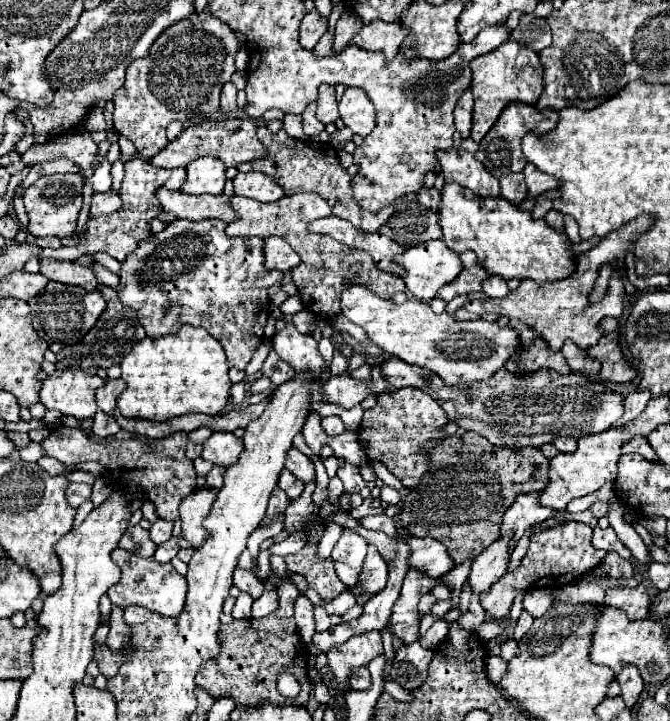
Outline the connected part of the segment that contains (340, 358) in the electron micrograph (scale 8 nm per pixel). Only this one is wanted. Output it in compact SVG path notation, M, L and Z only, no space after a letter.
M335 350L331 360L331 374L343 374L345 370L347 370L347 358L339 350Z

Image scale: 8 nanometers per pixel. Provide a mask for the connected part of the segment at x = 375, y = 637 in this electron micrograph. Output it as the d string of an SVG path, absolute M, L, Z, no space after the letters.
M367 632L349 638L345 644L327 652L329 672L341 688L349 688L351 672L367 666L375 656L383 654L381 632Z

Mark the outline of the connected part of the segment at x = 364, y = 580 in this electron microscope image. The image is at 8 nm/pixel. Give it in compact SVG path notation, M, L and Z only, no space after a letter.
M369 546L363 570L359 574L359 584L357 584L363 590L361 598L369 600L373 594L379 594L379 590L383 590L385 584L387 584L387 564L379 556L375 546Z

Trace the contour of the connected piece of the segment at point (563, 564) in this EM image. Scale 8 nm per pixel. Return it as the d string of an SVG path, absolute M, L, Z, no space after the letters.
M565 522L557 524L553 528L545 528L531 536L531 546L521 562L521 566L509 574L505 574L499 582L495 582L489 590L487 596L481 598L481 606L485 608L487 616L493 620L505 620L509 616L509 608L513 604L513 598L517 590L531 590L531 588L541 588L541 586L561 586L577 580L583 576L587 570L595 568L601 564L603 556L607 554L605 550L597 550L591 544L591 534L593 528L583 522Z

